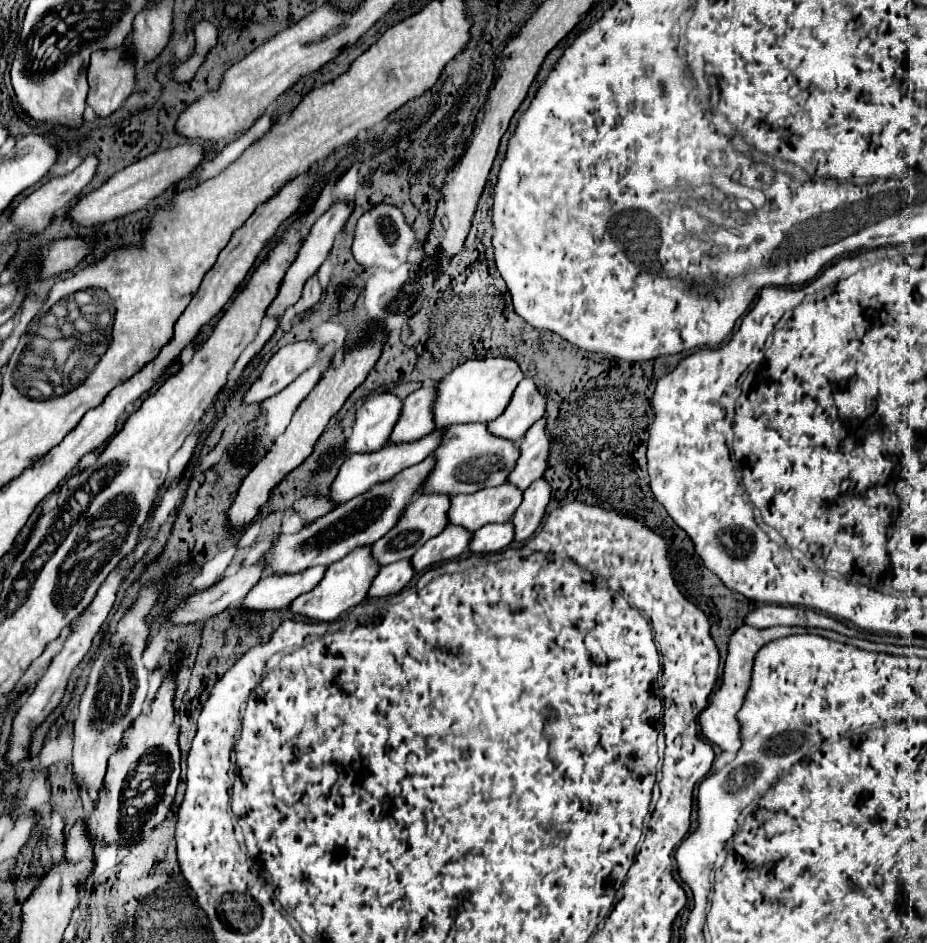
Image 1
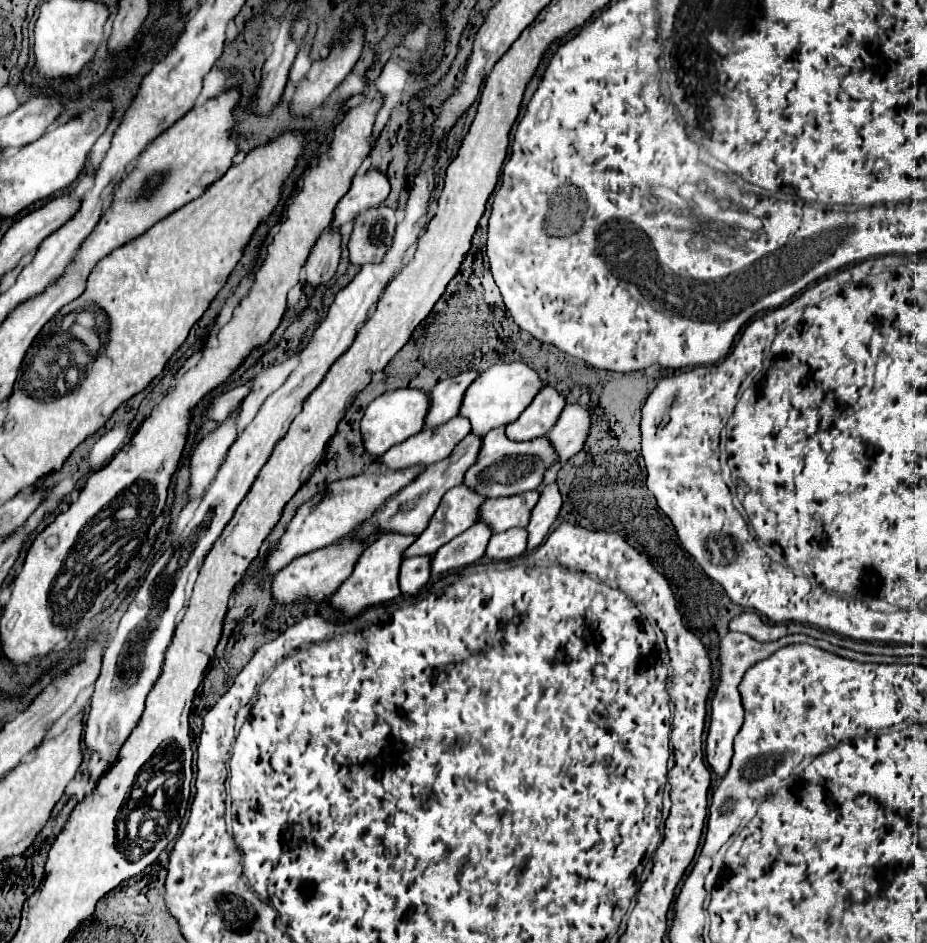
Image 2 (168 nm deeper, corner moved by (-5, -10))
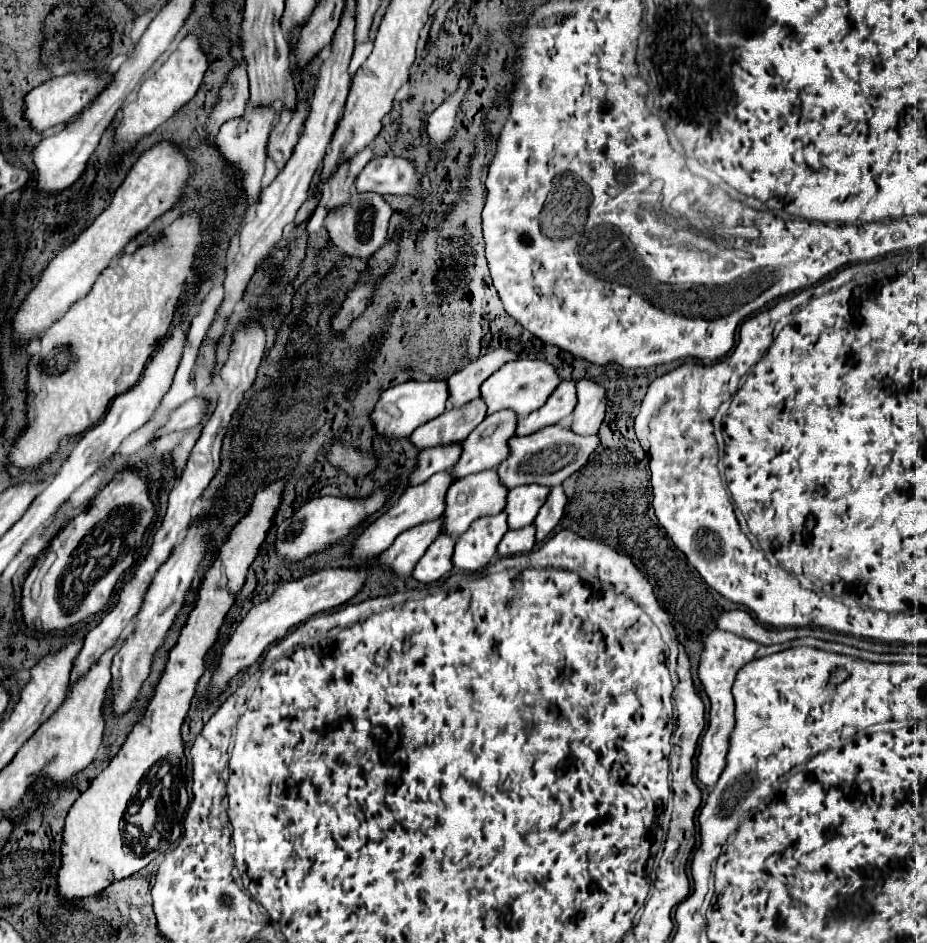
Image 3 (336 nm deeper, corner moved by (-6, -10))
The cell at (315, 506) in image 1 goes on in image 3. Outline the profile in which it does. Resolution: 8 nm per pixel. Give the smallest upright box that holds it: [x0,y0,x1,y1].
[411,442,459,484]

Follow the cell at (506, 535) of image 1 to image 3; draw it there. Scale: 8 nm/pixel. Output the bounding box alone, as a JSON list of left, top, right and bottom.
[499,526,535,556]

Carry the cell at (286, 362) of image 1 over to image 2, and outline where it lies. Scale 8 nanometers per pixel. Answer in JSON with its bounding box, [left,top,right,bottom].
[208,384,252,422]

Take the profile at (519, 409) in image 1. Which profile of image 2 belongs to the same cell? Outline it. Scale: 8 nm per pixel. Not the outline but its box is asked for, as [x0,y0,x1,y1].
[506,386,566,442]

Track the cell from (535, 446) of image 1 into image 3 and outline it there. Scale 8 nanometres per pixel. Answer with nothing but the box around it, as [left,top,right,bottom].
[571,378,607,434]

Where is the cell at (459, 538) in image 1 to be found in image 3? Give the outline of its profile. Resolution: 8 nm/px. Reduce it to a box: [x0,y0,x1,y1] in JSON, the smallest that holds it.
[453,514,509,570]

